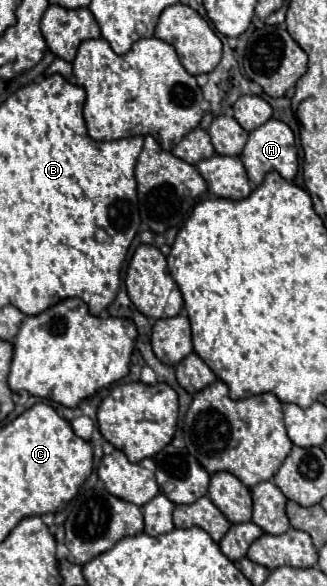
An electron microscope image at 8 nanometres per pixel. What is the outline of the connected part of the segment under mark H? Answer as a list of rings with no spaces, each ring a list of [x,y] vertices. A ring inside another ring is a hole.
[[[269,119],[265,125],[251,131],[249,139],[247,139],[247,145],[245,145],[243,153],[241,153],[241,161],[243,161],[245,169],[247,169],[249,179],[255,185],[259,185],[269,171],[279,171],[283,179],[291,181],[297,175],[297,169],[299,169],[295,135],[293,135],[291,127],[287,123],[283,123],[283,121],[279,121],[279,119]]]

